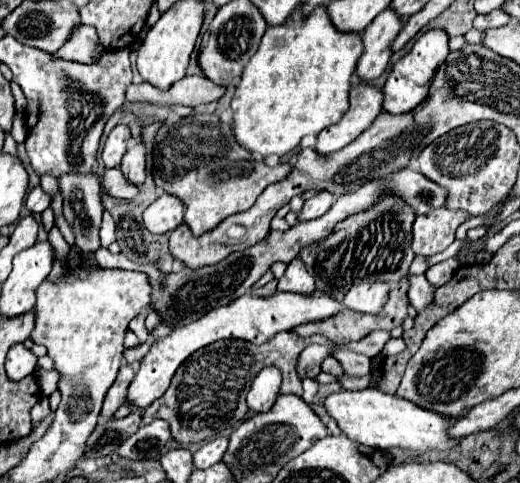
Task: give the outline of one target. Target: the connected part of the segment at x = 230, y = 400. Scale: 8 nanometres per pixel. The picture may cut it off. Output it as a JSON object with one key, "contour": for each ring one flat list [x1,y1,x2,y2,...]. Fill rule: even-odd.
{"contour":[[283,331,263,345,255,345,243,339,215,341,203,347,203,351,195,351,195,355,191,355,191,359,187,359,187,363,179,367,165,395,153,401,143,411,143,425,149,425,155,419,167,419,171,425,171,435,179,443,199,443,203,439,209,439,243,419,249,385,257,377,257,373,269,365,279,367,283,373,281,393,301,395,303,387,297,373,297,361,307,343,327,343,327,337,311,335,303,339,293,331]]}

